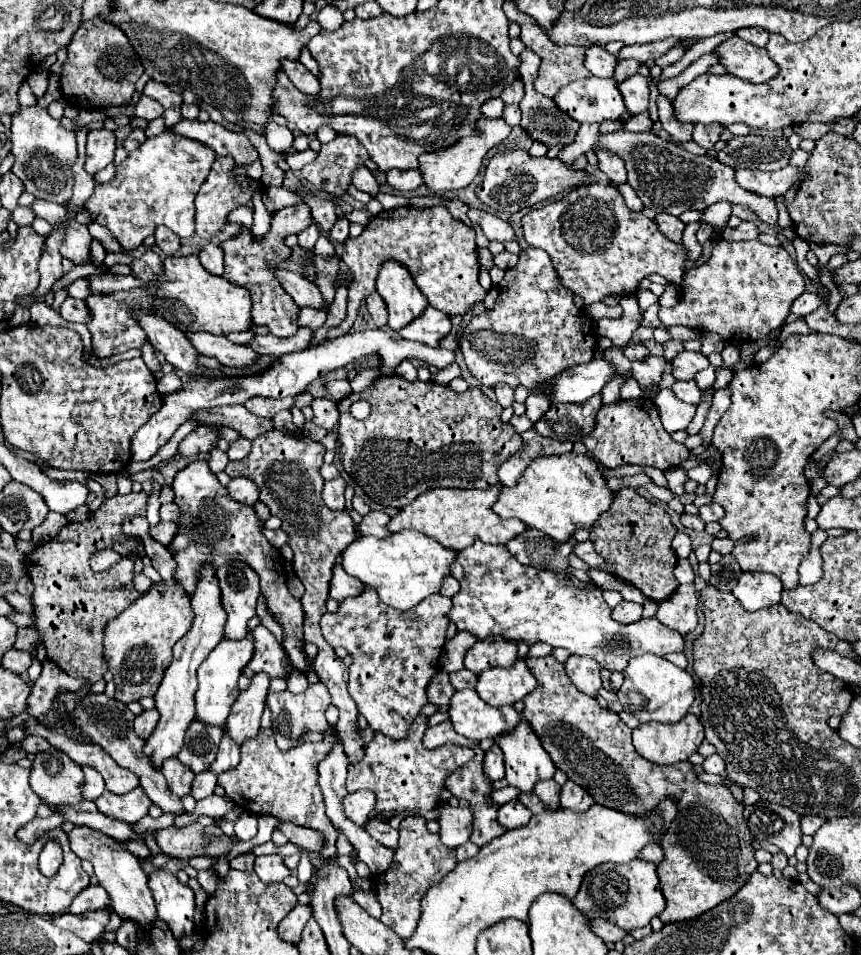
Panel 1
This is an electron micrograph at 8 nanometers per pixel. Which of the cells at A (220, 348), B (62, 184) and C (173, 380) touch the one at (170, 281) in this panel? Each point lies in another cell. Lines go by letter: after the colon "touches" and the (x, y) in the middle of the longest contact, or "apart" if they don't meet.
A: touches (206, 332)
B: apart
C: apart

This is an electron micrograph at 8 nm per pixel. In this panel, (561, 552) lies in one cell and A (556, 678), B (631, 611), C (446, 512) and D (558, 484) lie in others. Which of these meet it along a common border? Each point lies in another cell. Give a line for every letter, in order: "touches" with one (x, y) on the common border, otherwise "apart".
A: apart
B: apart
C: touches (516, 535)
D: touches (549, 535)

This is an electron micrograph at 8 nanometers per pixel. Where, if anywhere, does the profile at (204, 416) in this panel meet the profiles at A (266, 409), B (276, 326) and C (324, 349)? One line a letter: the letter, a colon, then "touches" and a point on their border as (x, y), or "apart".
A: touches (255, 415)
B: apart
C: touches (214, 407)

